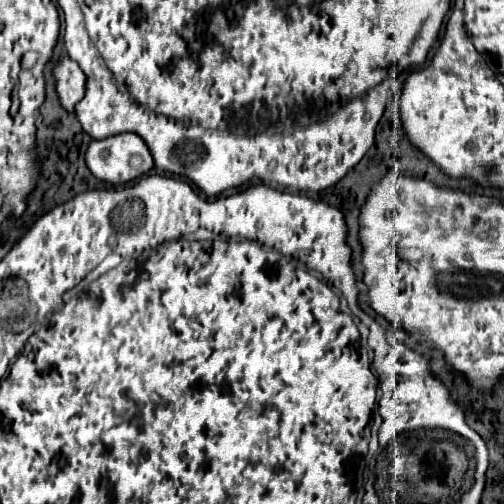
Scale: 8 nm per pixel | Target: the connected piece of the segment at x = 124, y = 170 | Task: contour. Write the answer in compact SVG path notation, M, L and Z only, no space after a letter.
M134 133L92 141L86 149L86 165L96 179L114 185L134 181L154 167L146 143Z

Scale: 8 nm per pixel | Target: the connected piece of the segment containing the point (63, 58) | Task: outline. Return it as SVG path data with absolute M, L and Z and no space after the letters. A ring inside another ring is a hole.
M60 55L58 63L52 69L52 77L56 81L56 93L66 111L74 111L74 105L84 93L84 73L76 61L68 55Z

